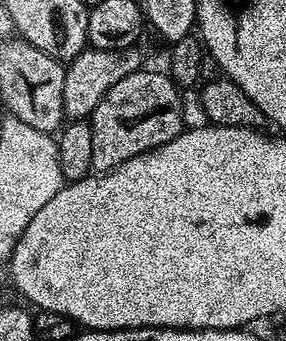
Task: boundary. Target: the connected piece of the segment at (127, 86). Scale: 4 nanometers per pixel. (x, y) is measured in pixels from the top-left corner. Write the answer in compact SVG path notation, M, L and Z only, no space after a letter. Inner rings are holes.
M138 70L115 82L95 106L87 123L91 130L91 162L93 172L112 172L123 162L152 148L171 142L183 130L181 96L176 84L164 71ZM181 95L181 96L180 96Z

